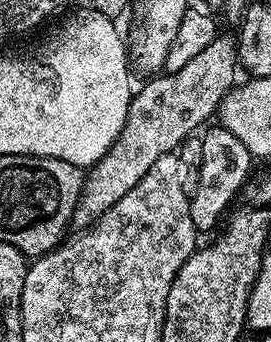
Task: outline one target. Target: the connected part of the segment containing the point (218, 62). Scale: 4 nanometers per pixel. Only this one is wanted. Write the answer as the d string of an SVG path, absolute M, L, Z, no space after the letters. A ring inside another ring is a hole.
M217 35L201 55L189 59L181 71L164 72L155 75L143 90L136 92L129 103L129 111L125 119L125 127L121 127L121 135L105 151L105 155L95 165L90 166L83 182L83 194L71 216L71 225L82 231L117 199L122 199L141 183L141 175L161 159L161 155L176 152L184 139L192 136L202 121L216 116L224 97L231 92L237 78L237 41L234 36Z

